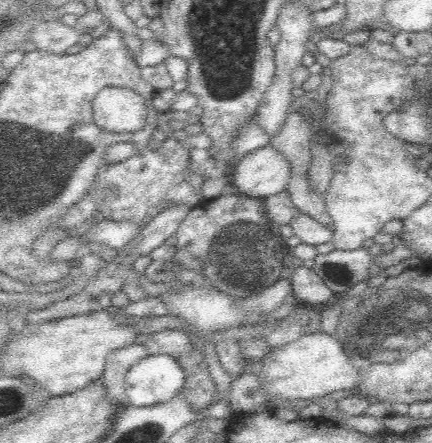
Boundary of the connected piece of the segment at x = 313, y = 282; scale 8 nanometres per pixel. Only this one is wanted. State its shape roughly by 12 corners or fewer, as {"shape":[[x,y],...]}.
{"shape":[[312,268],[287,274],[292,299],[321,305],[338,298]]}

